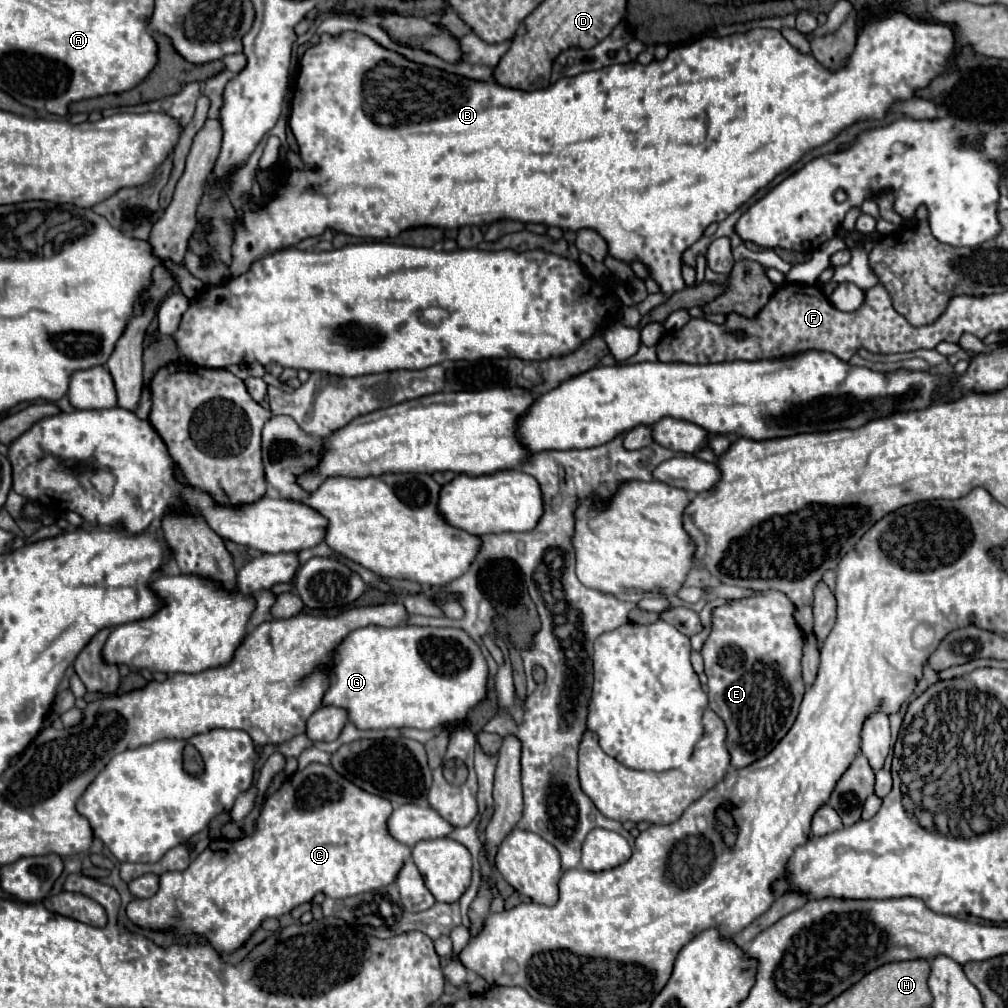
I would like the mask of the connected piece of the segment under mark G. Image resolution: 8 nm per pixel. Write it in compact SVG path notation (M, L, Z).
M368 625L350 633L334 655L336 669L324 695L324 705L348 709L350 721L358 729L416 727L434 729L446 723L462 723L470 709L486 699L488 663L480 645L462 629L454 627L380 627Z

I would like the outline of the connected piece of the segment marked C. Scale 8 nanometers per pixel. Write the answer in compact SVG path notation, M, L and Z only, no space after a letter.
M310 763L306 769L302 771L296 771L284 785L280 791L276 791L264 805L264 811L258 819L258 831L252 835L252 837L244 837L244 839L238 839L238 841L226 841L226 839L220 839L218 841L218 847L224 847L224 849L206 849L204 853L200 853L186 871L174 871L174 873L164 873L160 875L160 889L154 897L150 899L134 899L132 903L128 903L126 907L126 913L130 917L132 923L140 925L140 927L152 927L152 929L178 929L180 933L198 933L198 935L204 935L210 945L220 951L220 953L230 953L230 951L236 951L238 947L244 945L244 941L260 927L260 923L266 919L266 917L280 917L284 913L290 913L294 907L298 907L300 903L306 903L306 901L312 901L312 897L316 893L324 893L326 897L334 897L334 899L346 899L346 897L354 897L354 895L360 895L360 893L366 893L366 891L372 891L372 889L380 889L380 887L386 887L386 885L392 885L400 873L400 869L404 867L404 863L410 859L410 847L396 841L390 833L388 833L388 817L392 815L392 803L386 801L384 797L378 797L378 795L372 795L372 793L366 793L364 789L356 787L352 781L348 781L346 777L342 777L334 767L330 765L322 765L322 763Z

